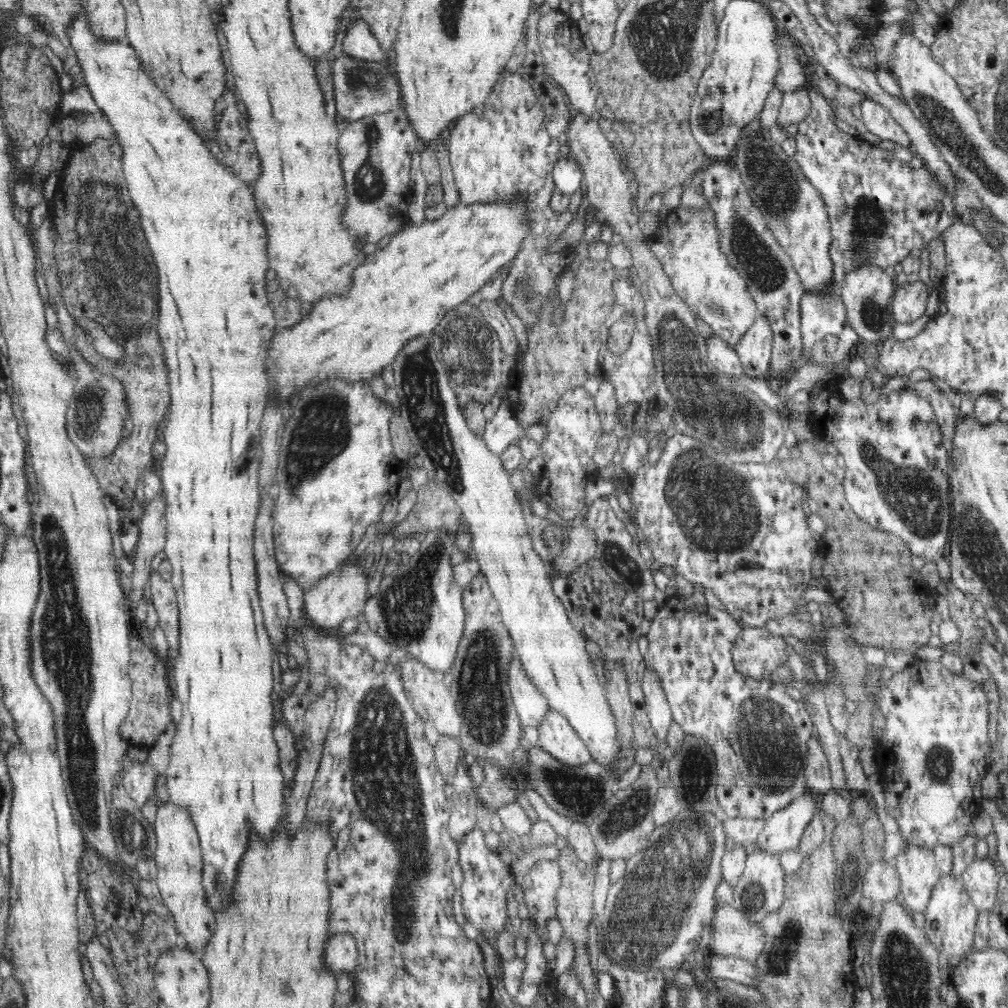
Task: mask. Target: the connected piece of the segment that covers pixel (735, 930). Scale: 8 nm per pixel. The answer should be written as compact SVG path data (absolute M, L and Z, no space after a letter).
M716 900L711 922L709 951L722 956L740 957L751 963L756 962L758 956L764 951L766 936L762 927L759 923L753 923L744 911L738 910L734 905Z

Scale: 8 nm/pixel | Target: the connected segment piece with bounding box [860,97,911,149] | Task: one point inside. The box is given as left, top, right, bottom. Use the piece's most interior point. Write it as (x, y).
(881, 125)

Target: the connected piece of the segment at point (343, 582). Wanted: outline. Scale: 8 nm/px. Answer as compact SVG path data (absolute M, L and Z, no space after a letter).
M356 562L340 565L324 575L314 586L304 590L305 612L307 618L323 630L337 631L342 621L351 618L361 619L364 606L368 601L368 584L364 567Z

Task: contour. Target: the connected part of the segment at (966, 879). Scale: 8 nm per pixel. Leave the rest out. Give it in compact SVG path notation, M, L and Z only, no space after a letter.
M988 856L975 858L961 878L964 889L978 912L990 911L995 907L1000 874Z

